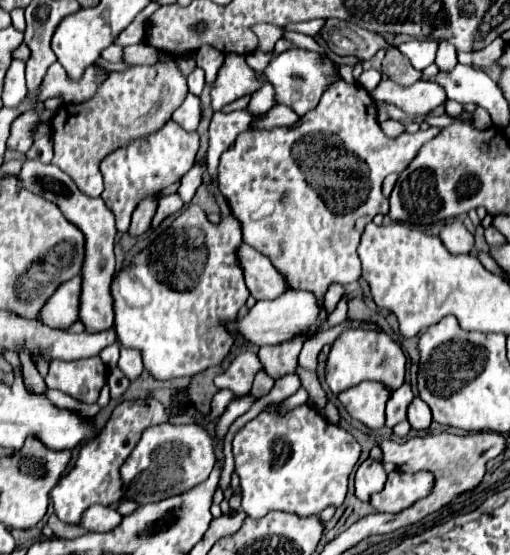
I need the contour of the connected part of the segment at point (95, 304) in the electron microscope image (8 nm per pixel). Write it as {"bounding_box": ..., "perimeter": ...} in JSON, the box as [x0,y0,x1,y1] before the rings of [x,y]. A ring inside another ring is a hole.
{"bounding_box":[16,160,116,332],"perimeter":[[[24,160],[20,172],[16,174],[18,186],[26,188],[50,202],[54,202],[60,212],[84,234],[84,264],[82,264],[82,290],[80,290],[80,322],[84,324],[84,332],[100,332],[112,328],[112,296],[108,294],[108,286],[116,272],[114,260],[114,238],[116,226],[112,212],[104,206],[102,198],[88,198],[78,190],[78,186],[54,164],[42,164],[38,160]]]}

